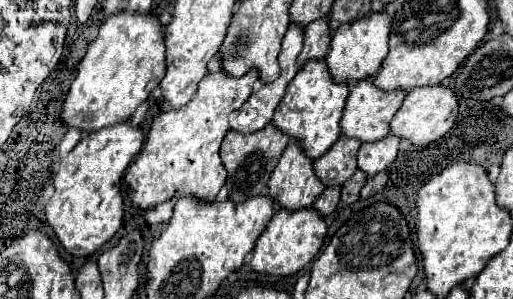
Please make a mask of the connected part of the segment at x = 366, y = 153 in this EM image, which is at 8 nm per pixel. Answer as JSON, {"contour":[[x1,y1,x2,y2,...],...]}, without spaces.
{"contour":[[395,134,385,136,377,142,365,142,359,150,359,168,365,170,369,176,387,170,389,164,397,158,401,138]]}

